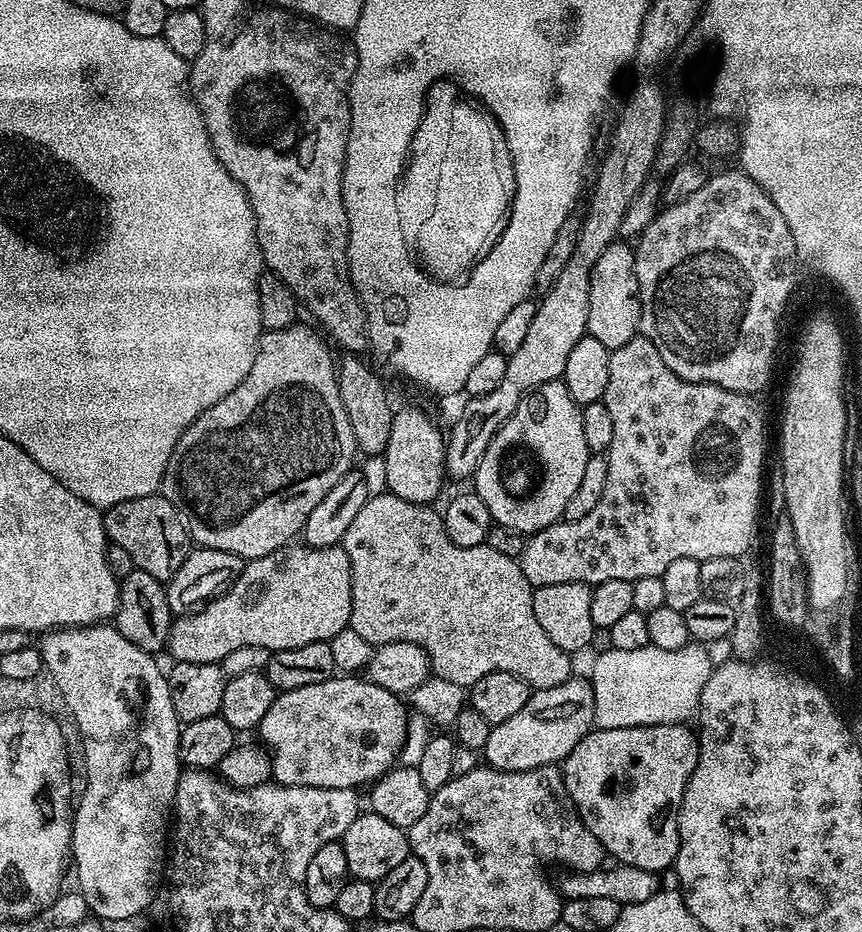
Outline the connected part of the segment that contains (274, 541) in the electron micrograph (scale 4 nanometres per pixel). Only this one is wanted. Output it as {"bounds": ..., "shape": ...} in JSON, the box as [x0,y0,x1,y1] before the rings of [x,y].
{"bounds":[162,324,354,562],"shape":[[[301,324],[265,331],[250,374],[202,413],[170,454],[162,495],[180,511],[189,537],[199,547],[226,550],[247,562],[291,545],[303,533],[310,510],[353,467],[348,453],[354,444],[352,427],[342,406],[334,356],[328,353],[319,331],[311,332]]]}

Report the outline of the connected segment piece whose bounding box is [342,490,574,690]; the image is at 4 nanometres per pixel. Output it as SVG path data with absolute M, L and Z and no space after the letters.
M387 490L381 491L381 493L381 496L369 495L362 510L358 510L354 522L350 522L350 530L346 530L342 541L344 552L350 558L350 570L352 571L350 630L354 634L358 634L358 638L366 638L366 642L373 646L386 642L414 642L422 650L426 650L433 677L457 683L465 690L471 689L472 684L478 682L478 678L486 678L486 674L494 674L495 672L514 674L527 682L529 689L532 690L558 686L562 682L573 679L573 657L569 653L563 652L558 646L554 646L554 642L550 642L550 637L542 630L538 618L534 618L533 586L526 578L526 574L522 574L519 559L506 554L498 554L498 550L494 550L487 542L478 546L458 546L454 542L450 542L444 529L443 515L437 509L435 512L435 507L406 502L406 498L398 498L393 492Z

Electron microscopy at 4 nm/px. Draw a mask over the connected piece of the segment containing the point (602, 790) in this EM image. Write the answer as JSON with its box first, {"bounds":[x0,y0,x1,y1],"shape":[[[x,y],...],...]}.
{"bounds":[562,724,700,874],"shape":[[[651,724],[650,726],[634,726],[633,728],[596,728],[587,732],[582,738],[582,742],[578,742],[578,746],[574,746],[574,750],[570,750],[568,757],[562,761],[566,790],[569,792],[573,806],[576,807],[577,814],[580,815],[581,822],[588,827],[590,834],[594,834],[594,838],[598,838],[598,842],[604,848],[605,853],[615,863],[638,866],[638,870],[650,870],[657,874],[663,874],[667,868],[669,871],[675,865],[678,846],[680,845],[680,803],[684,801],[684,791],[694,774],[694,766],[698,762],[699,753],[700,742],[697,733],[693,729],[691,732],[688,726],[684,724]]]}

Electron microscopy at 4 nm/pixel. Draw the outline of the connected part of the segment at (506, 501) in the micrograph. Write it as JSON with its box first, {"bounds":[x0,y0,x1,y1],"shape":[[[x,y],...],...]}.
{"bounds":[474,380,590,534],"shape":[[[560,380],[543,384],[520,399],[520,405],[510,418],[490,438],[482,462],[478,462],[474,477],[474,490],[486,502],[493,521],[499,527],[509,528],[521,534],[541,532],[546,526],[557,523],[566,510],[566,502],[578,490],[582,473],[590,455],[586,438],[582,435],[581,405],[574,403],[566,386]]]}

